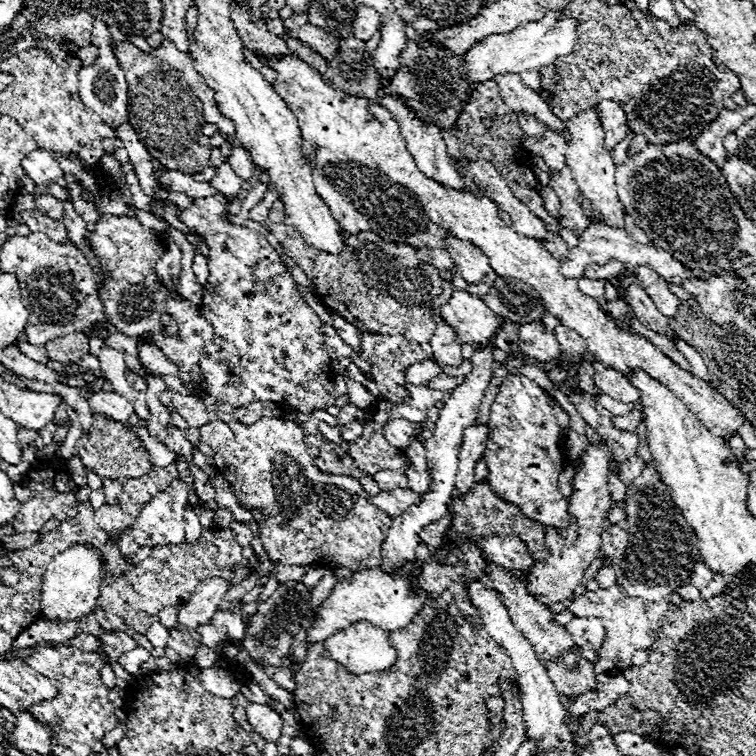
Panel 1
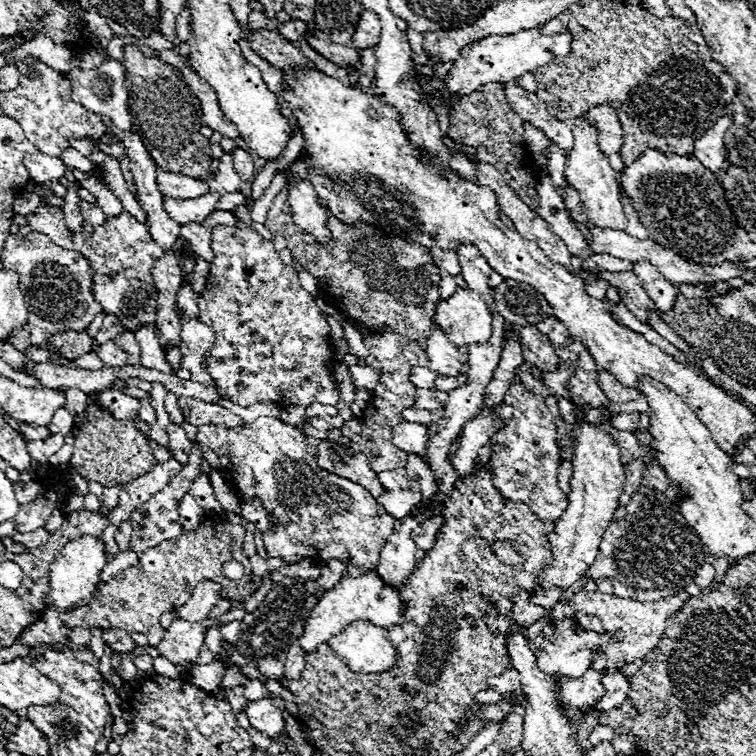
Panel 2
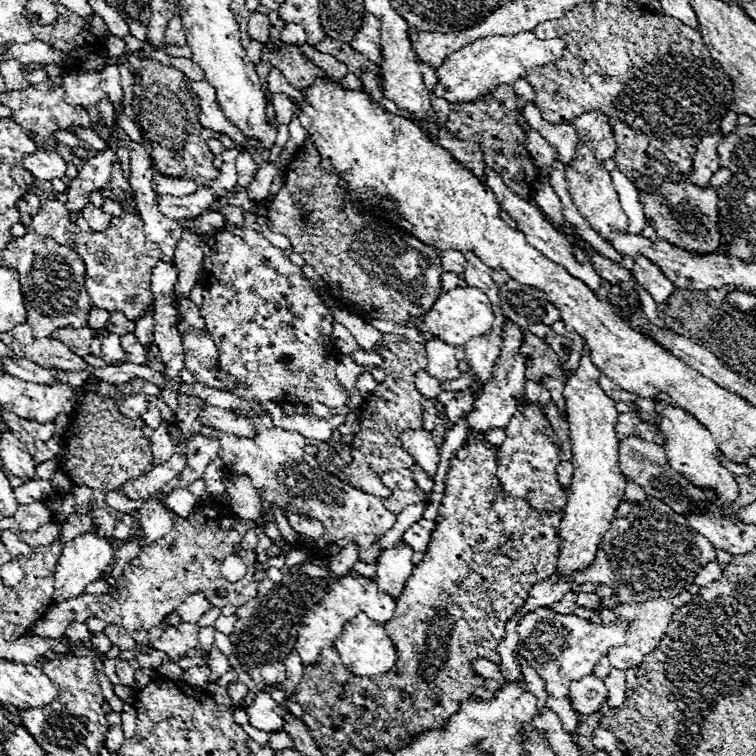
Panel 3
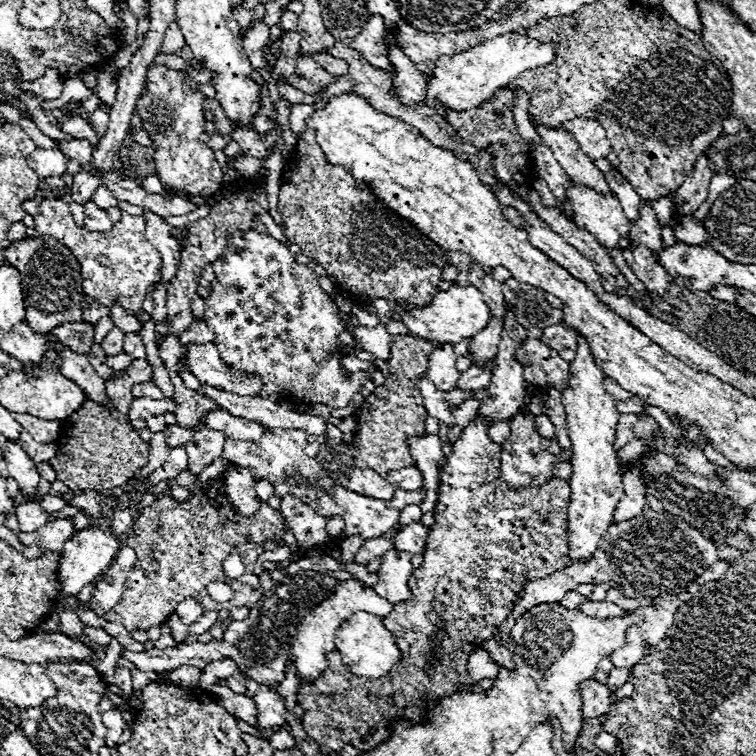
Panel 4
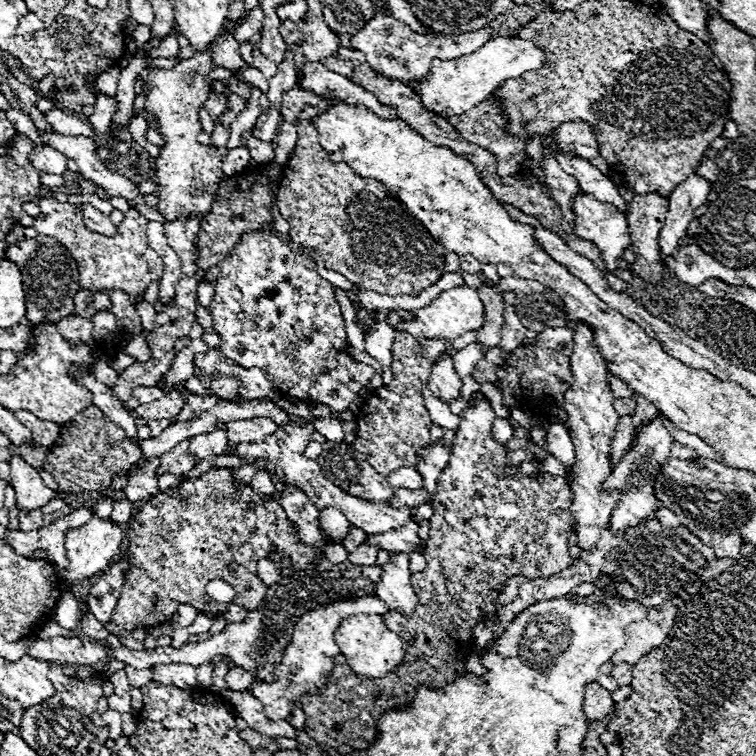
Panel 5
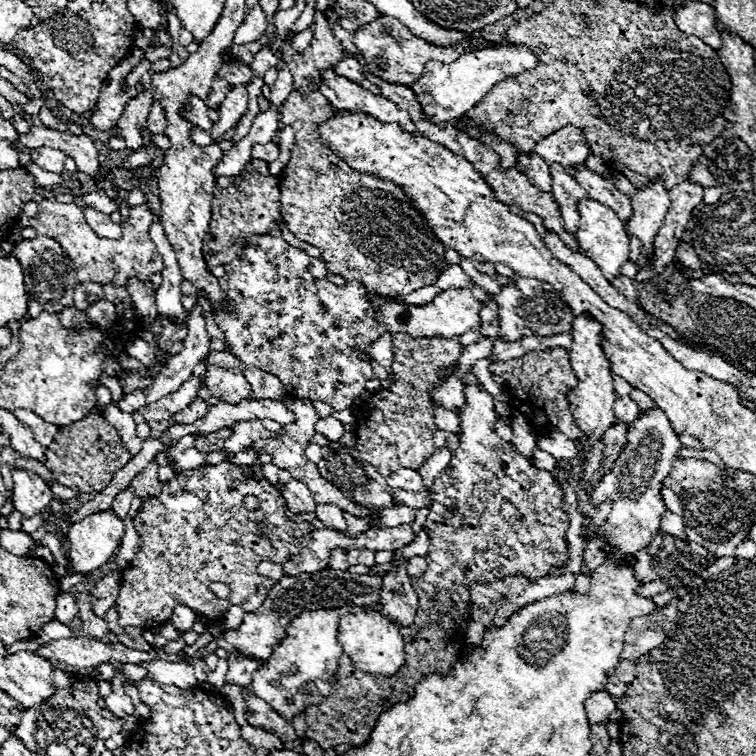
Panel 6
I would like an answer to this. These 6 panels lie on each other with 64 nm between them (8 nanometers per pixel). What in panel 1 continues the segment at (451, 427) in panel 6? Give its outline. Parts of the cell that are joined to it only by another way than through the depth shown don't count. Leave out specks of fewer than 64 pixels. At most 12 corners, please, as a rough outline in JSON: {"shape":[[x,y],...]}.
{"shape":[[434,360],[412,364],[406,382],[426,386],[442,370]]}

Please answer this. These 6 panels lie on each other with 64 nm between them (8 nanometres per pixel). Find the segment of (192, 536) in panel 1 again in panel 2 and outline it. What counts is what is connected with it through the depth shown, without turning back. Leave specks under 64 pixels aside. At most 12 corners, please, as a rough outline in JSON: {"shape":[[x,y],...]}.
{"shape":[[186,494],[182,498],[182,526],[196,530],[204,510]]}

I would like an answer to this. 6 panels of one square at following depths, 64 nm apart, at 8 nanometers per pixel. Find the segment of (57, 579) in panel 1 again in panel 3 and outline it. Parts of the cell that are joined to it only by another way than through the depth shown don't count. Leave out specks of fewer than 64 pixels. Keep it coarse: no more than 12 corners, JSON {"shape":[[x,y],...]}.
{"shape":[[80,534],[62,548],[52,600],[84,594],[114,562],[106,538]]}

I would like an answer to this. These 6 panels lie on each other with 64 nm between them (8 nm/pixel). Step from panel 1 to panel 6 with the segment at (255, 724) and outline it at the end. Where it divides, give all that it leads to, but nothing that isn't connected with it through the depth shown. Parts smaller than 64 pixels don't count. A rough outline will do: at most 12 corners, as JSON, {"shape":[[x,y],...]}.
{"shape":[[308,610],[252,678],[252,694],[292,720],[334,682],[340,616]]}

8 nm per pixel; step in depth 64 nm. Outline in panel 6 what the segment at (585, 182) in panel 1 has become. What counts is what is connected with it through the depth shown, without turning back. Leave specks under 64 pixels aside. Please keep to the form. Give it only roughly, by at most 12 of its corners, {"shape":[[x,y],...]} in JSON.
{"shape":[[592,198],[576,238],[606,280],[628,260],[626,224]]}

